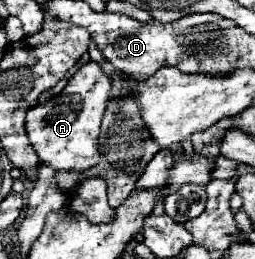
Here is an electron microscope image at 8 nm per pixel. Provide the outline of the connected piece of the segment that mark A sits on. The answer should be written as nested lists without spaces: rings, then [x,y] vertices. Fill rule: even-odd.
[[[89,61],[83,65],[63,89],[59,101],[39,103],[37,107],[27,111],[27,135],[31,145],[41,157],[41,163],[59,171],[87,171],[99,163],[99,127],[101,117],[105,113],[105,105],[109,101],[111,79],[103,73],[101,65]]]

